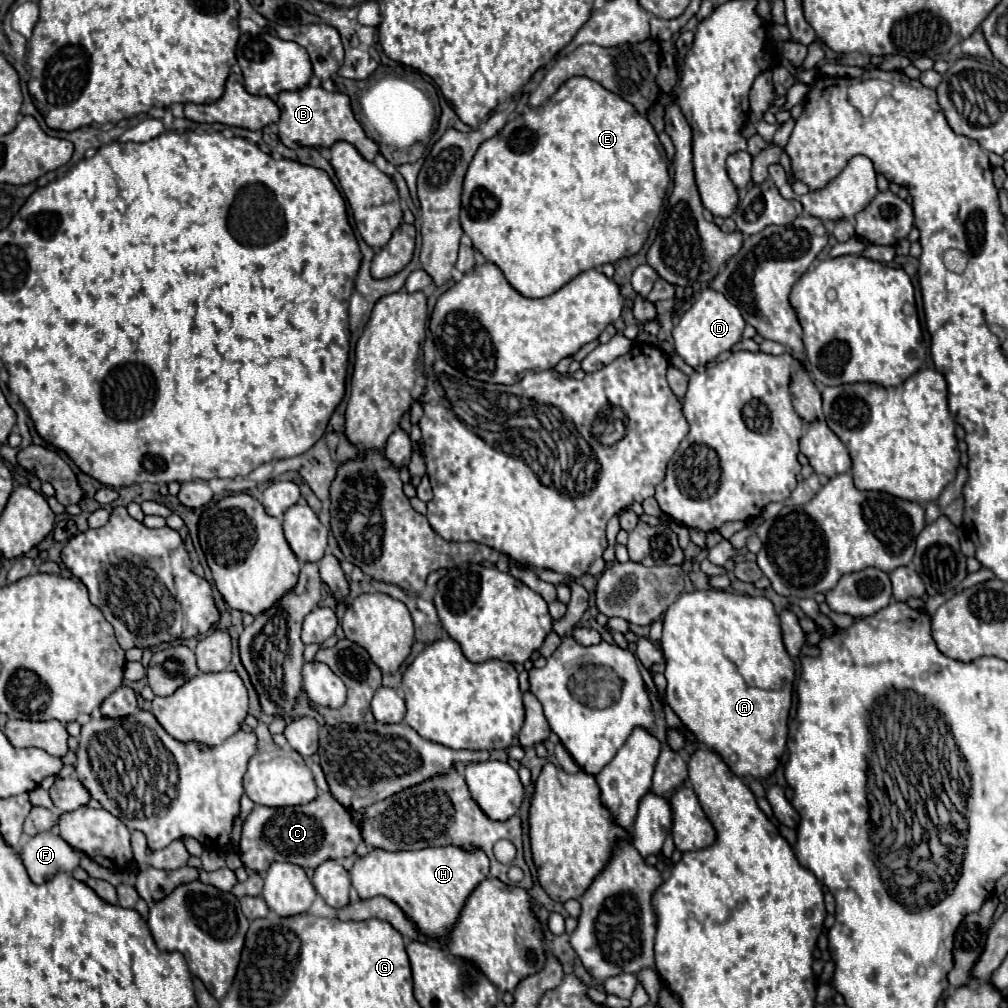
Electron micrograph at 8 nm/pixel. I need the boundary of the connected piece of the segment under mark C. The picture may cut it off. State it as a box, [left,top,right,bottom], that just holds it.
[238,791,360,873]

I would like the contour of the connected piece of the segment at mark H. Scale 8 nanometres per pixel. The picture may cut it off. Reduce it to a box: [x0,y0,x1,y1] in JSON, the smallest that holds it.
[350,847,488,947]

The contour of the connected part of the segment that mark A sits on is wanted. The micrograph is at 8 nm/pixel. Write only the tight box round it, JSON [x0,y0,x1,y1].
[662,591,794,779]

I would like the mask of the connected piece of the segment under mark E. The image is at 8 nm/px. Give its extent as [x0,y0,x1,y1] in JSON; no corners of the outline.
[460,77,670,297]

